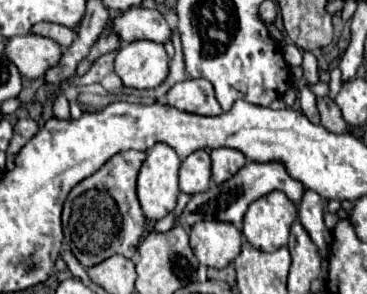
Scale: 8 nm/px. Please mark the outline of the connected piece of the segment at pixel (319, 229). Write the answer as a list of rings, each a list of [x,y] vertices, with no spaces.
[[[306,190],[300,206],[300,222],[306,228],[306,232],[310,234],[312,242],[316,244],[318,252],[322,258],[328,256],[328,248],[330,248],[330,232],[326,230],[322,216],[324,216],[324,206],[322,206],[322,198],[316,192]]]

